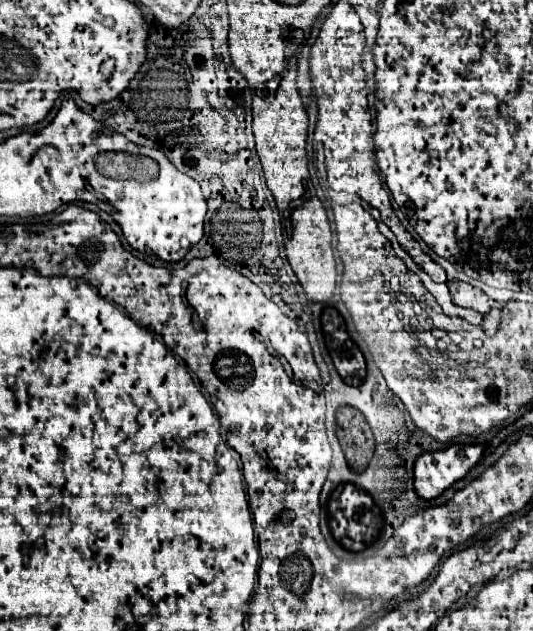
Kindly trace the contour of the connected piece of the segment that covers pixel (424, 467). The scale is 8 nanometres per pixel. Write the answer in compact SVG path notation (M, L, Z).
M453 444L441 451L427 451L415 461L415 491L423 499L441 495L453 481L467 475L485 452L482 445Z

